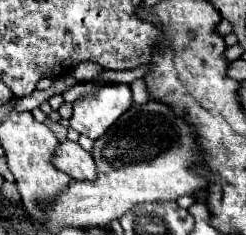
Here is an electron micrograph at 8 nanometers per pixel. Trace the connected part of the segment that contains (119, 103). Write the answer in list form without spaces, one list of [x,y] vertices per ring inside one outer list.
[[[113,84],[113,86],[107,86],[107,88],[101,88],[97,90],[95,94],[85,94],[81,98],[77,98],[73,102],[73,116],[71,116],[71,128],[91,140],[97,140],[101,138],[109,126],[123,114],[131,108],[133,104],[133,98],[131,98],[131,90],[127,84]]]

